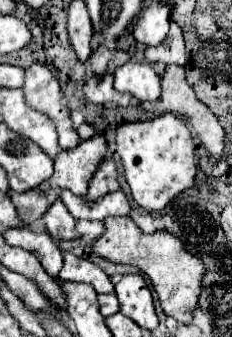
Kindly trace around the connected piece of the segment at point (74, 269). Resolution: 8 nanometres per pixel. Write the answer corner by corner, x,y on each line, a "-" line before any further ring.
64,253
64,267
58,275
62,281
76,281
88,283
94,287
96,293
114,293
114,285
110,283
108,275
88,259
82,259
74,253

